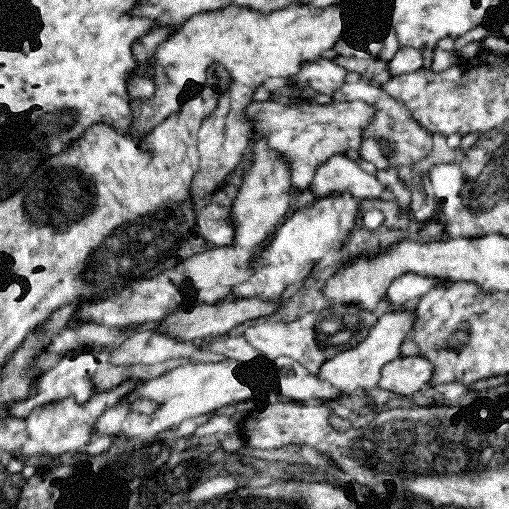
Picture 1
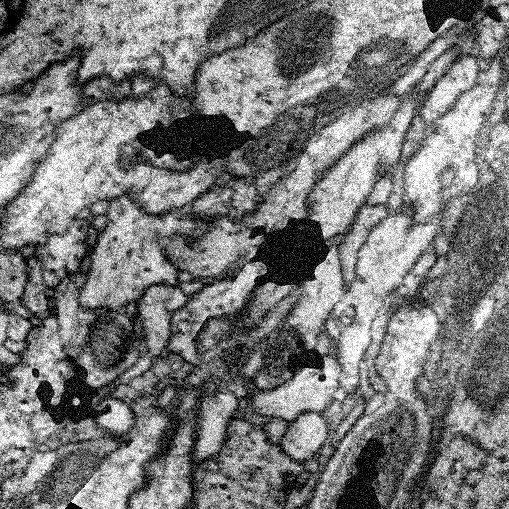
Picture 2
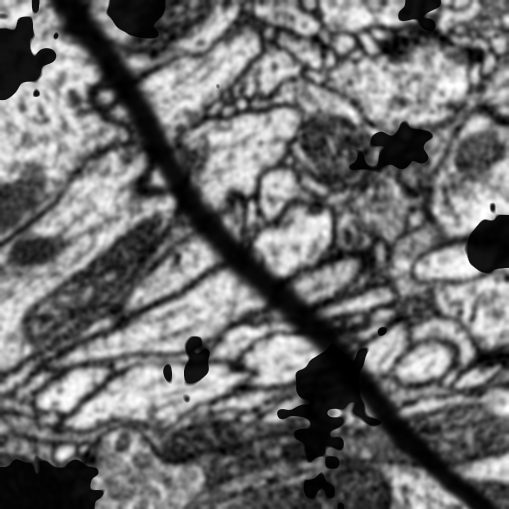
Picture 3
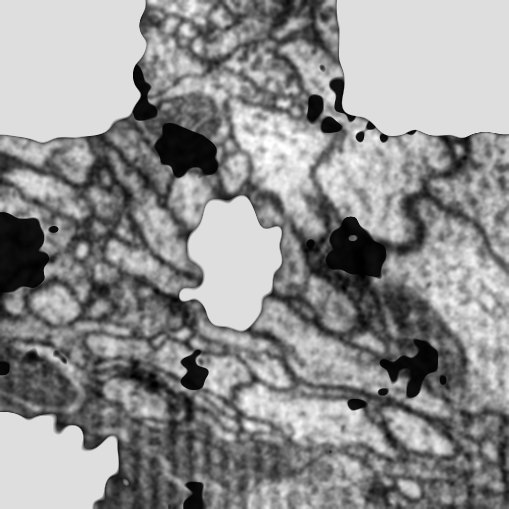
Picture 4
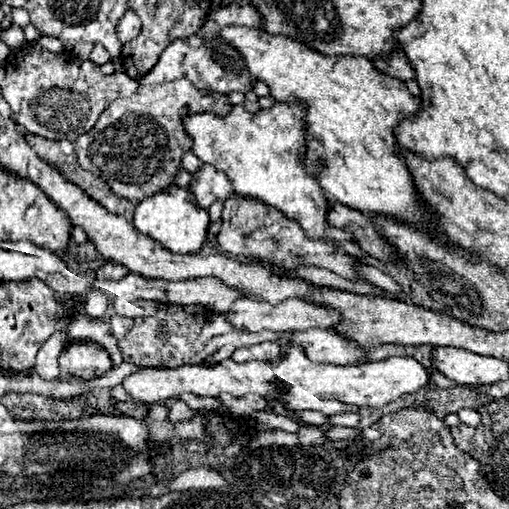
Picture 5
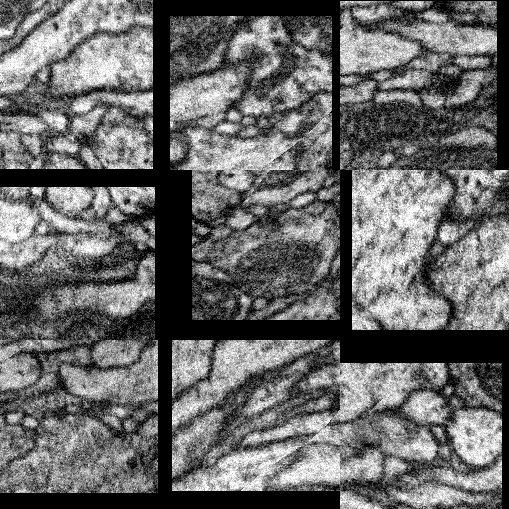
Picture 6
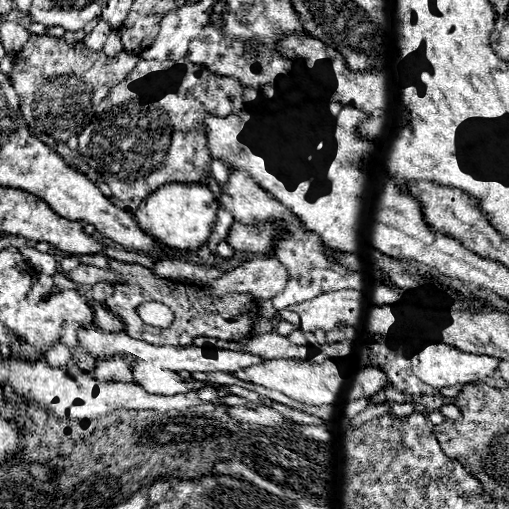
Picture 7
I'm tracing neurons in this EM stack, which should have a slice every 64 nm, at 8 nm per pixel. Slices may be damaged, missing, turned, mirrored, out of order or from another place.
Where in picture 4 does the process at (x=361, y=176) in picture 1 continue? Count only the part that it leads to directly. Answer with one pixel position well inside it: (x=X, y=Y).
(x=235, y=170)

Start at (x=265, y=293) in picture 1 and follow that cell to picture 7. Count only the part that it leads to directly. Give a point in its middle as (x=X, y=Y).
(x=177, y=218)

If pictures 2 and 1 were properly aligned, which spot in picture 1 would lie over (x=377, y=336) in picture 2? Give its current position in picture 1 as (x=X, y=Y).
(x=295, y=401)

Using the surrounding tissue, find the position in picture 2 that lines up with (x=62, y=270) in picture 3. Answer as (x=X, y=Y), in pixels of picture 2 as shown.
(x=320, y=77)

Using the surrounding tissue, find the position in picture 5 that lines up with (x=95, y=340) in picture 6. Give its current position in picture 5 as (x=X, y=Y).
(x=373, y=339)

